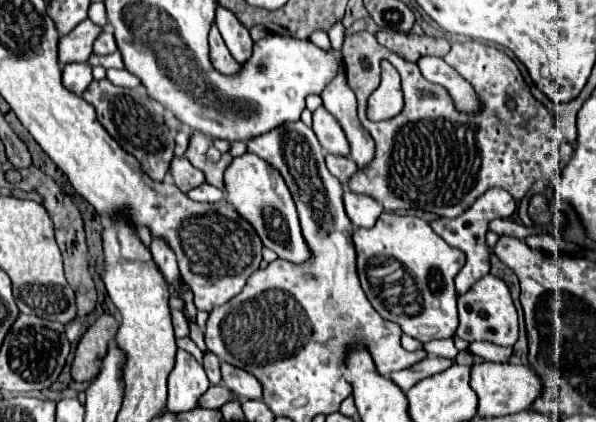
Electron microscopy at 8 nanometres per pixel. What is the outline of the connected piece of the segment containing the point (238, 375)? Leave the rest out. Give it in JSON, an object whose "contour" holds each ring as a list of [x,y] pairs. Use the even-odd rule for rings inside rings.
{"contour":[[[223,362],[221,364],[221,376],[223,376],[223,384],[229,390],[233,390],[233,394],[239,396],[241,400],[259,400],[263,394],[257,378],[241,368],[235,368],[235,366]]]}

